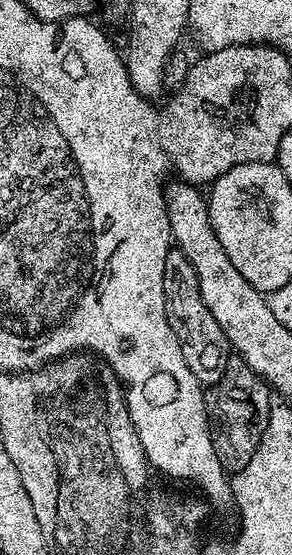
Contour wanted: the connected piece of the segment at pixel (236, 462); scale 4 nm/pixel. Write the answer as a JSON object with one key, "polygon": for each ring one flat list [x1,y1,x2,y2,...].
{"polygon":[[232,355,224,363,224,374,218,383,204,394,204,406,208,412,208,430,214,443,214,451,225,474,235,475,254,459,260,437,268,422,270,390,241,357]]}

